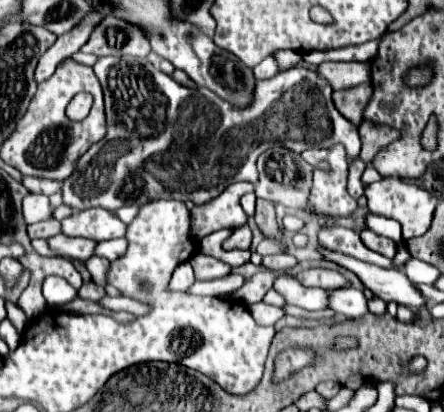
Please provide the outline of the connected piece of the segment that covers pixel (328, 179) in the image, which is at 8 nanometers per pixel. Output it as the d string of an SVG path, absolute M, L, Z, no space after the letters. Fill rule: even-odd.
M332 145L328 149L308 149L302 153L302 157L312 163L314 169L314 185L312 185L312 207L316 209L318 215L328 215L328 217L352 217L356 211L356 201L348 195L346 191L346 179L348 179L348 161L346 161L346 151L342 145ZM326 161L330 165L328 171L318 169L318 163Z

